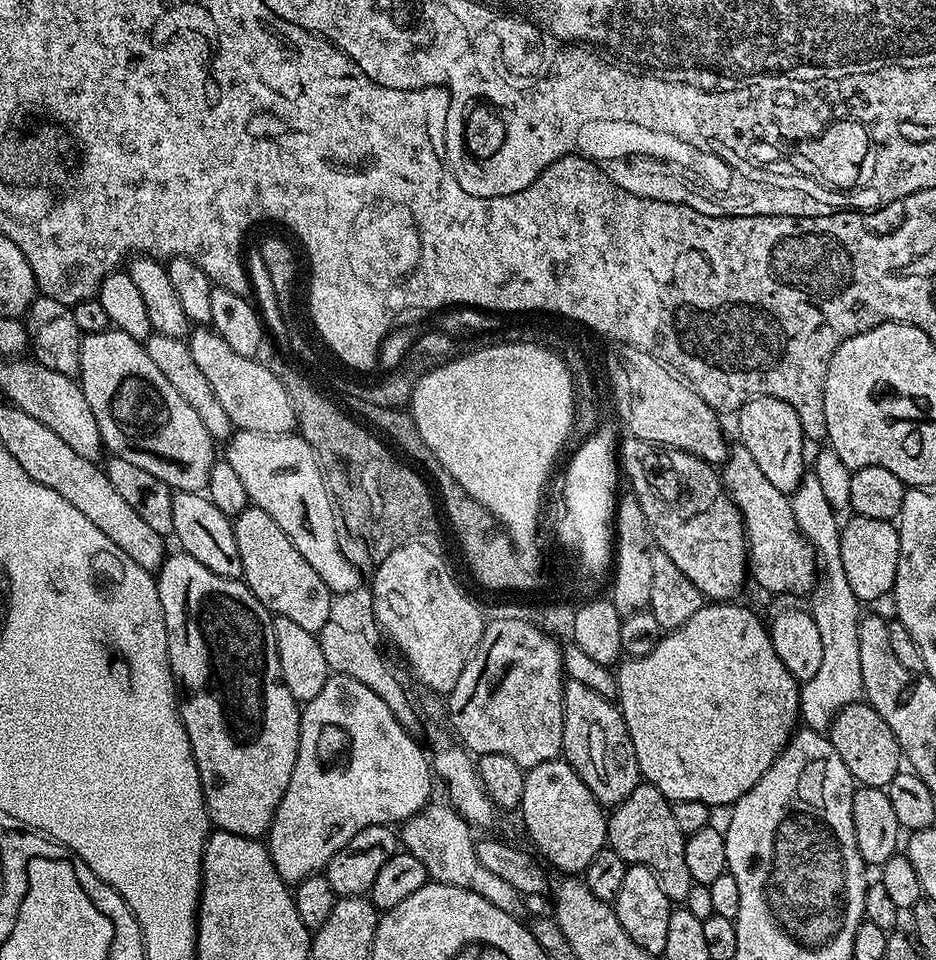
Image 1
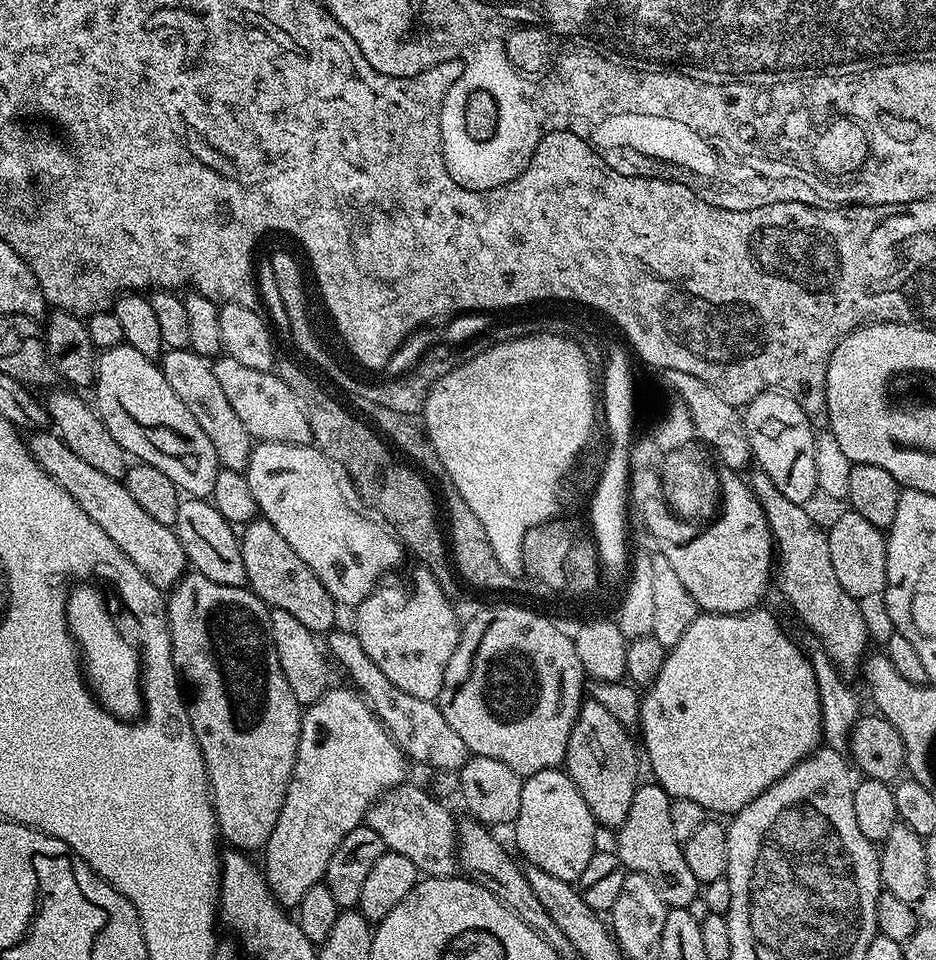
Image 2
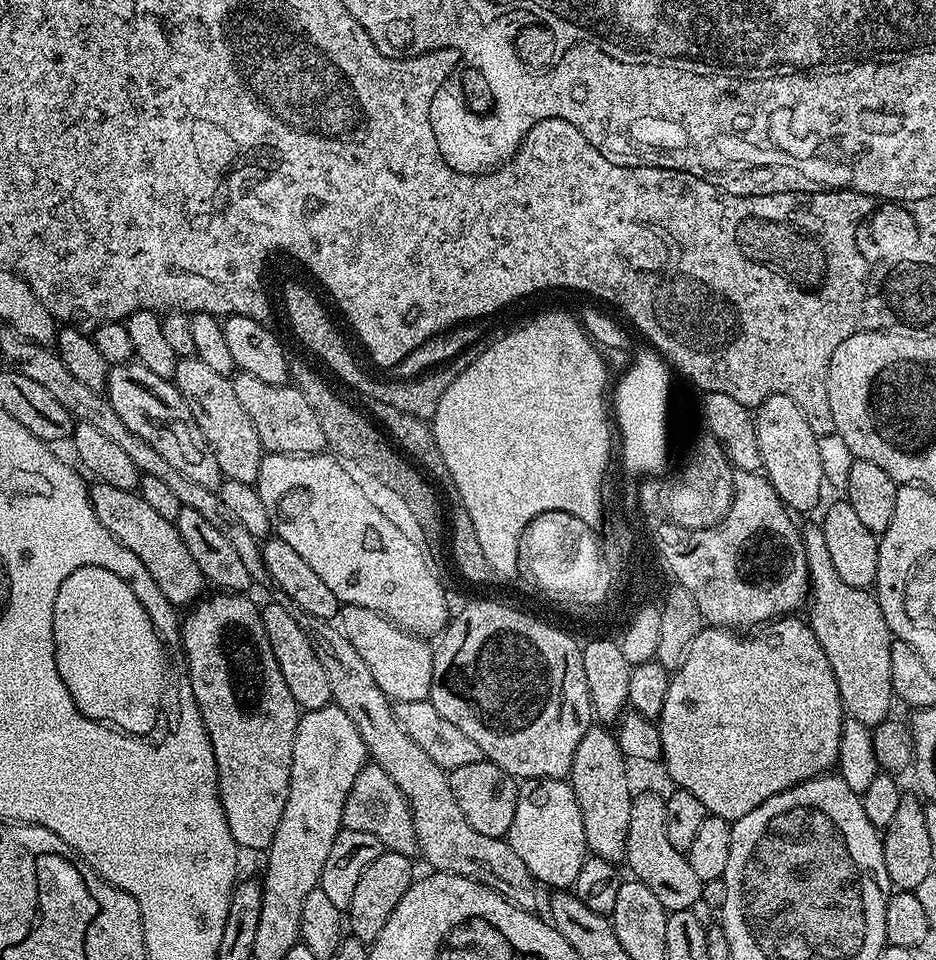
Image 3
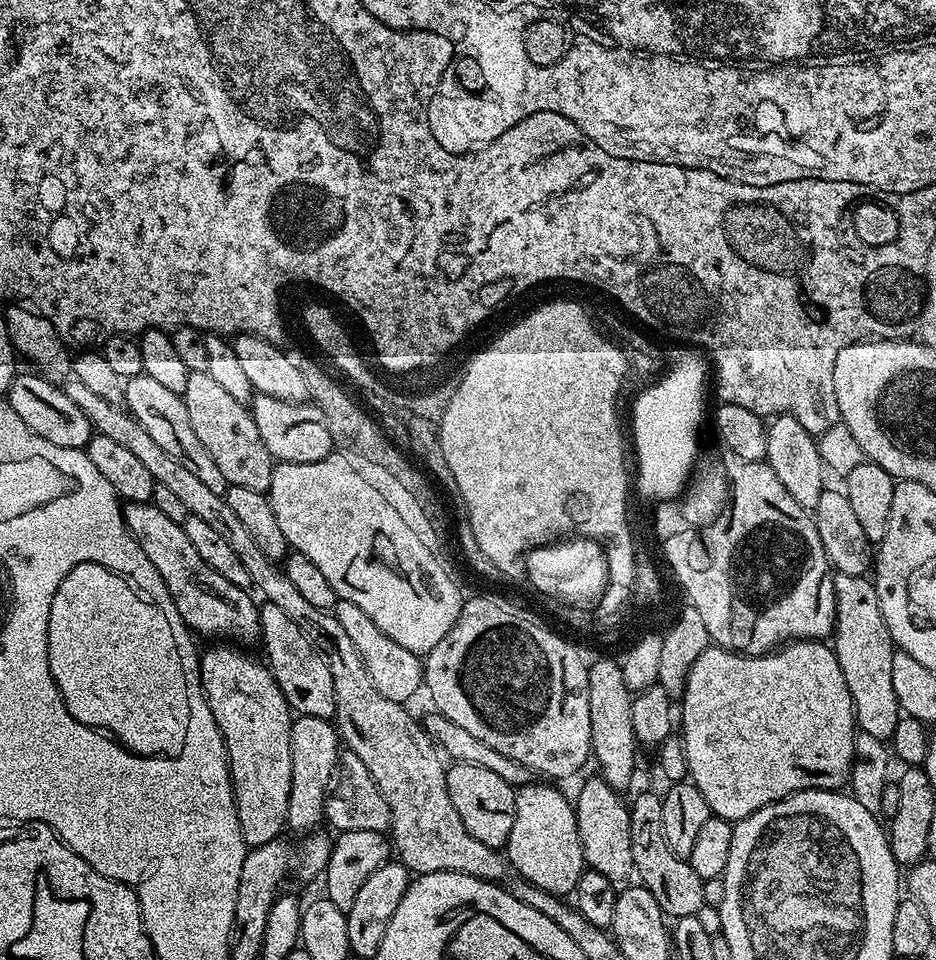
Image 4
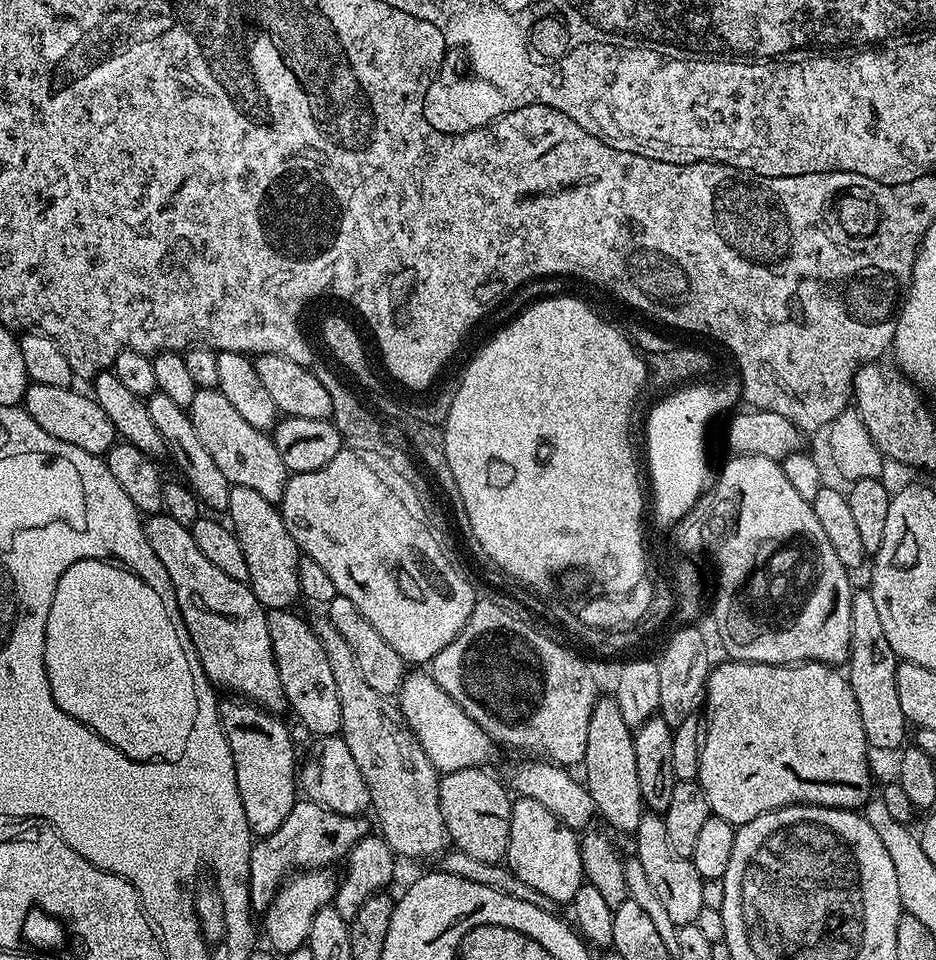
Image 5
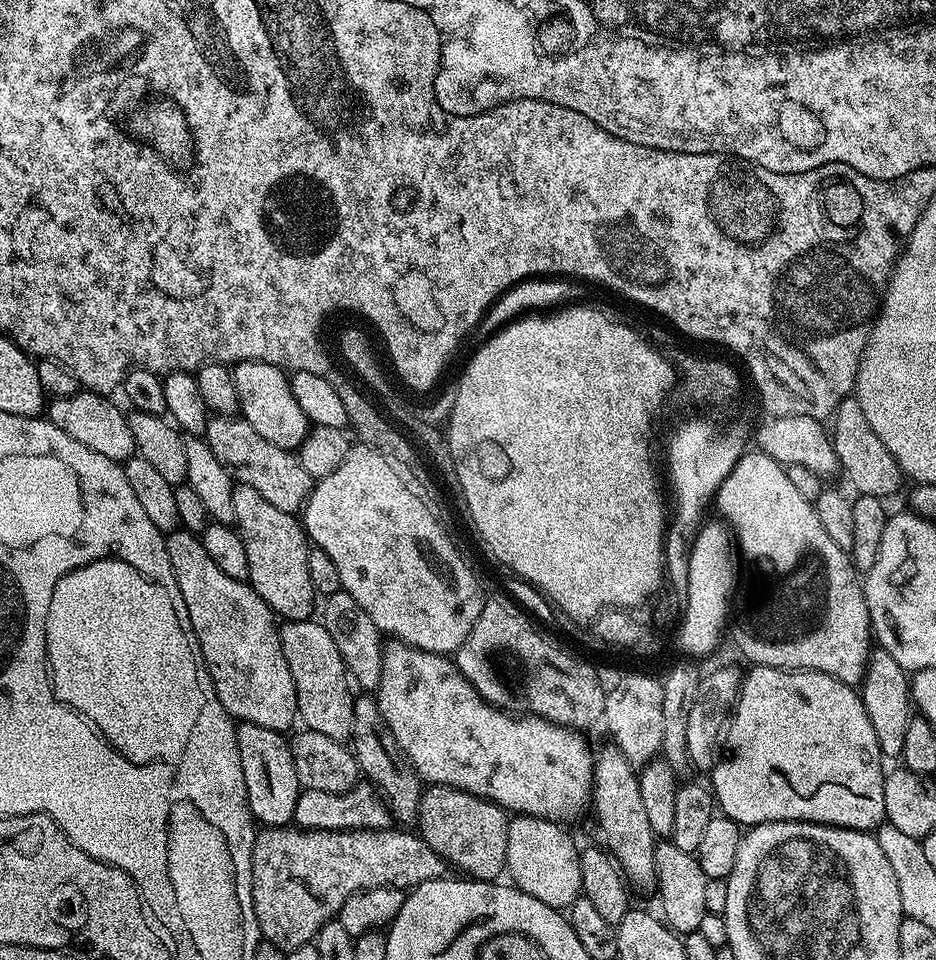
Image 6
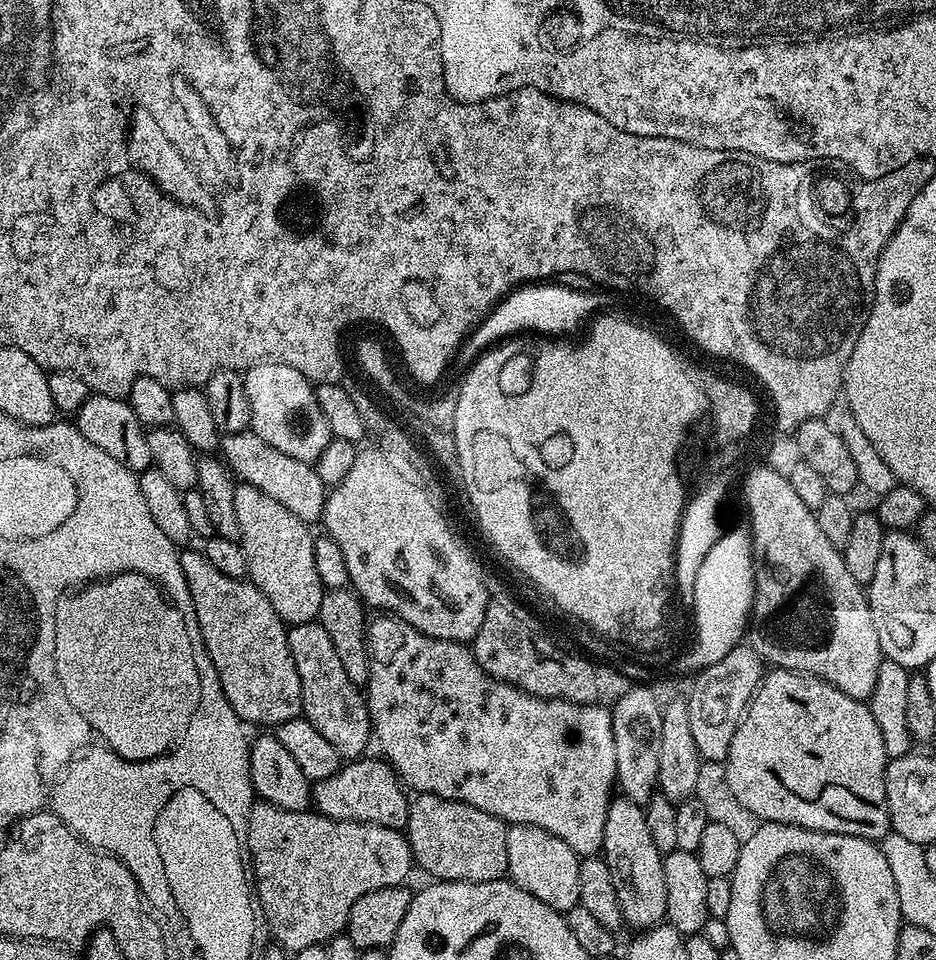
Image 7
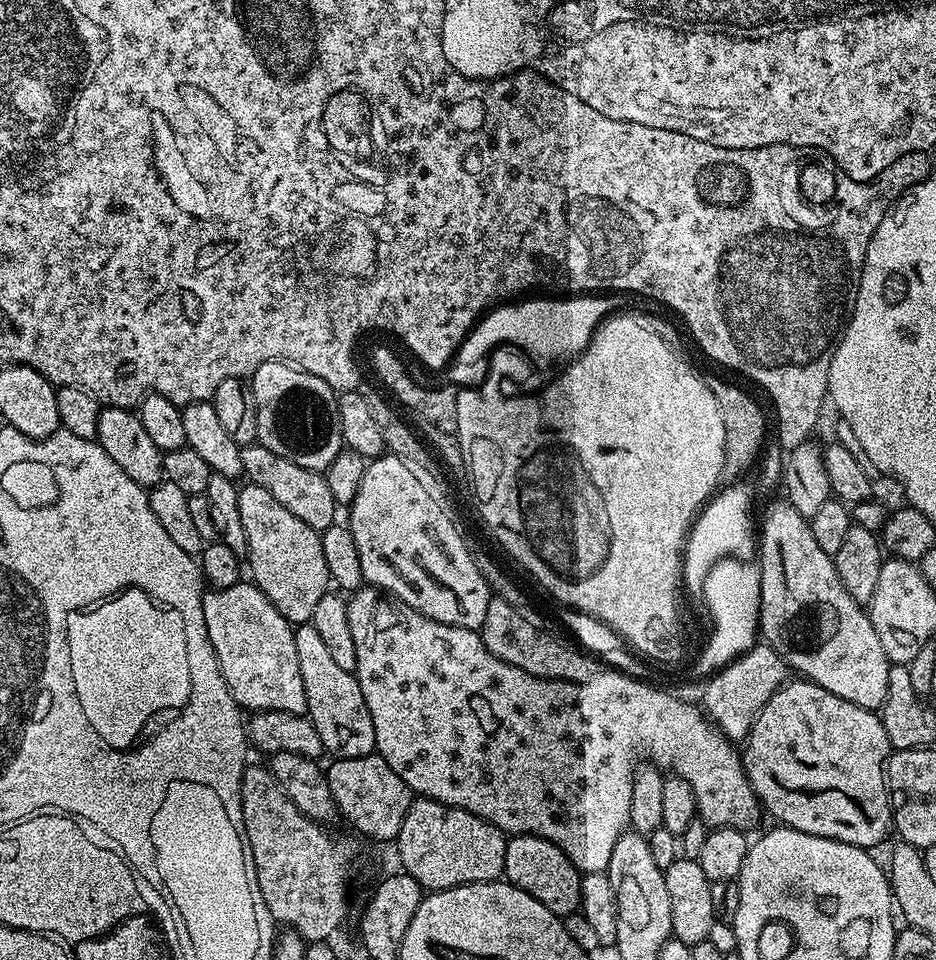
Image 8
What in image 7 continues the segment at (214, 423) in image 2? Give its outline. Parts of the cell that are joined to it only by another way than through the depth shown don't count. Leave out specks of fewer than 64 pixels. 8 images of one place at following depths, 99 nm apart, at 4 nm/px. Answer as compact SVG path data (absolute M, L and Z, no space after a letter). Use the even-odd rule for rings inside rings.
M251 429L221 437L220 452L224 462L235 477L245 484L257 486L276 502L290 510L300 521L313 525L323 517L328 488L324 485L313 465L300 462L269 446Z

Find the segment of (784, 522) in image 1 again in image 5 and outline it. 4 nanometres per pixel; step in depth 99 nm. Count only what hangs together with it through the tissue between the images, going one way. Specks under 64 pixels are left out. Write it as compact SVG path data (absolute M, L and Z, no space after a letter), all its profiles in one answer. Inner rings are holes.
M857 587L852 594L852 613L850 614L850 650L848 651L848 658L846 661L846 675L848 677L848 685L854 690L854 698L858 702L858 714L862 714L862 730L866 730L866 738L868 739L869 749L876 750L876 748L881 748L882 751L888 752L891 748L899 749L901 745L905 743L904 735L907 734L908 730L910 732L910 723L907 717L904 716L902 712L901 703L898 702L898 689L897 683L895 682L896 668L898 665L898 657L896 651L890 646L890 641L886 639L886 633L884 627L882 627L882 621L878 614L878 610L874 603L874 598L872 597L871 591L867 587L860 588Z

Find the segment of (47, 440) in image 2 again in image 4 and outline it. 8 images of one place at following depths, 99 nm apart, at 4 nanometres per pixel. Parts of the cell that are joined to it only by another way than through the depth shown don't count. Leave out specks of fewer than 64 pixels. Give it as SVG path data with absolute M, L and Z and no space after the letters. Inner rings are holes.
M151 502L146 504L125 503L123 510L124 521L130 530L130 534L138 542L138 546L142 546L146 558L150 558L150 562L154 562L158 574L162 574L162 582L166 582L166 590L170 590L170 598L174 598L172 608L178 617L179 623L185 629L187 629L186 627L193 628L194 631L201 632L204 636L227 638L232 642L240 642L236 640L256 640L260 636L260 609L257 601L252 601L251 595L253 593L247 588L234 586L234 582L226 582L226 578L222 578L222 574L218 574L218 570L211 568L200 557L198 550L194 550L190 538L186 538L186 530L183 524L166 518L166 514L162 514L162 510L158 510L158 506Z

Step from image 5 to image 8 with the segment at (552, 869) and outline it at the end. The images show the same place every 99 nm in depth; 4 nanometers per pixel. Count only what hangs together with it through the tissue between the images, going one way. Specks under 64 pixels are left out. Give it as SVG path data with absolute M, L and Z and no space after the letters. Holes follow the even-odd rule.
M516 834L507 841L505 846L505 868L503 879L513 884L518 890L526 890L530 898L538 898L546 910L555 916L565 917L573 915L580 906L580 877L581 873L558 850L554 842L541 836L525 836Z

